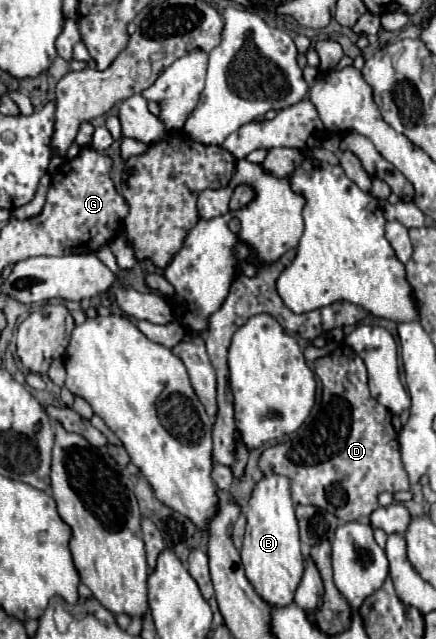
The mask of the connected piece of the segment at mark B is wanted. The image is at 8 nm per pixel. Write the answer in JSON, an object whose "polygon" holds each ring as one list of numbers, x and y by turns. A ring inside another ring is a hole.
{"polygon":[[279,474,263,476,247,504,247,530,243,536,241,562,245,576,255,592,271,606,287,606,293,602,293,594,303,576,303,554,299,542,299,526,295,518,295,504,291,500,291,480]]}

